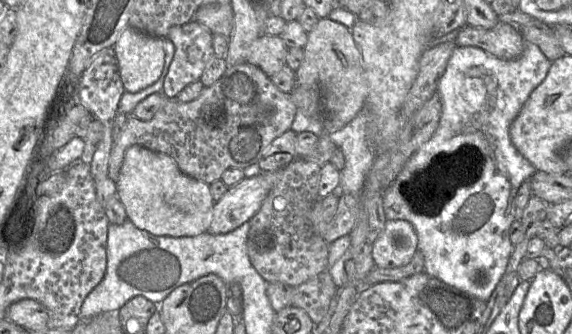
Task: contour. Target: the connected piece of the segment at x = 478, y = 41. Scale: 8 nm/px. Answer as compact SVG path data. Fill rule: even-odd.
M498 21L491 29L481 29L466 25L459 29L455 45L474 46L503 60L518 58L524 50L525 40L519 29Z

